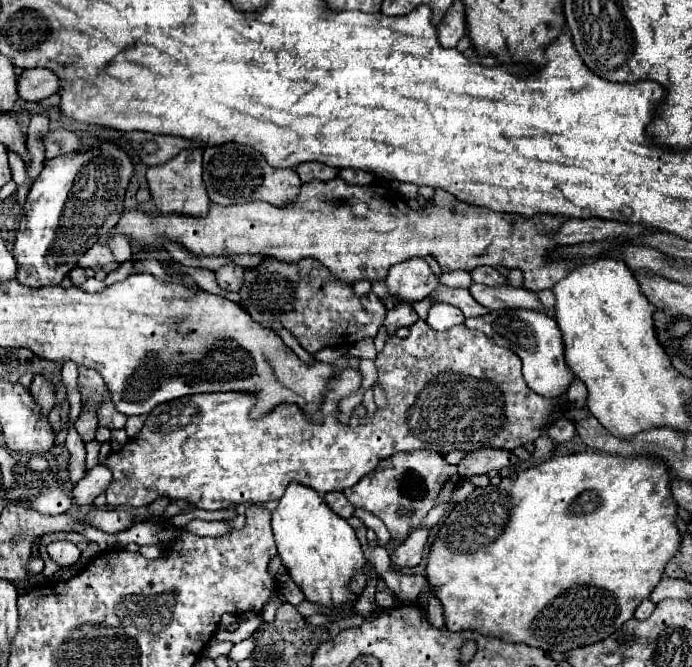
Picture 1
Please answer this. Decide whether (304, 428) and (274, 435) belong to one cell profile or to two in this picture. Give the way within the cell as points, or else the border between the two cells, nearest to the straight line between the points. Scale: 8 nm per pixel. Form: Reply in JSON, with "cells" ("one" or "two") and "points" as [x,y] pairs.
{"cells":"one","points":[[276,428]]}

